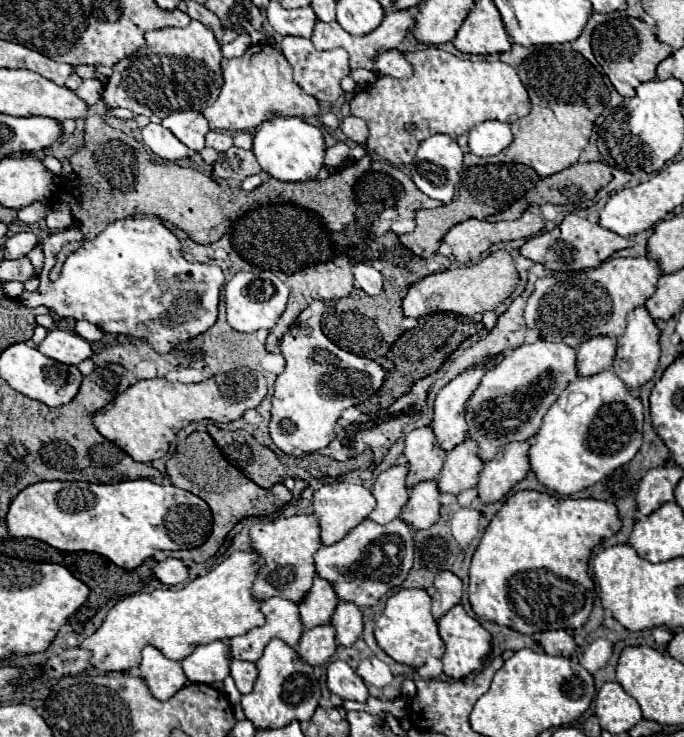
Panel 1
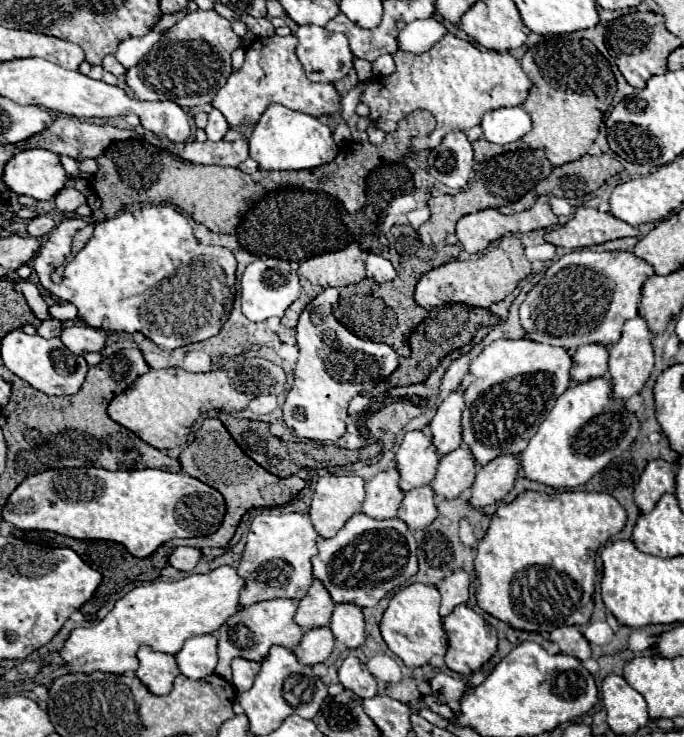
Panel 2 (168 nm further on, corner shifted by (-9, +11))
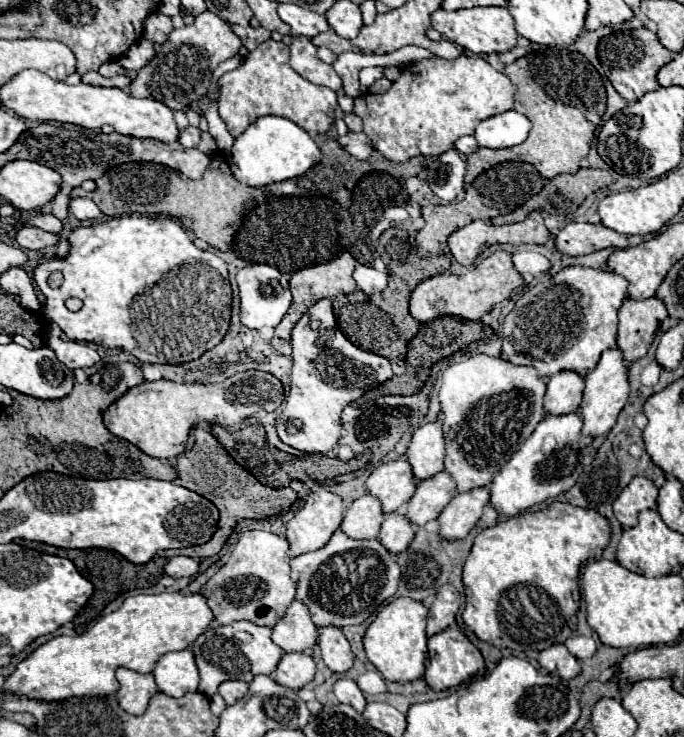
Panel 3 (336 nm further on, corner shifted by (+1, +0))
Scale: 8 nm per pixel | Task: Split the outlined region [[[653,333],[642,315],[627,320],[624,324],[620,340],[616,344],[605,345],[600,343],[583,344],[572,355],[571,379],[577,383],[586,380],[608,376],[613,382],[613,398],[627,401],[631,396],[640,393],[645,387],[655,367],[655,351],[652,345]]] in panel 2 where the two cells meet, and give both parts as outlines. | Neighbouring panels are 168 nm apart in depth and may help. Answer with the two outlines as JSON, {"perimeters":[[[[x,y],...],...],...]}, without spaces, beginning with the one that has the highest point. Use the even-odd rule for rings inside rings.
{"perimeters":[[[[642,315],[627,320],[620,340],[611,344],[609,352],[609,380],[613,382],[613,398],[627,401],[631,396],[640,393],[645,387],[655,367],[655,351],[652,345],[653,333]]],[[[600,343],[583,344],[572,355],[571,379],[577,383],[608,376],[610,346]]]]}

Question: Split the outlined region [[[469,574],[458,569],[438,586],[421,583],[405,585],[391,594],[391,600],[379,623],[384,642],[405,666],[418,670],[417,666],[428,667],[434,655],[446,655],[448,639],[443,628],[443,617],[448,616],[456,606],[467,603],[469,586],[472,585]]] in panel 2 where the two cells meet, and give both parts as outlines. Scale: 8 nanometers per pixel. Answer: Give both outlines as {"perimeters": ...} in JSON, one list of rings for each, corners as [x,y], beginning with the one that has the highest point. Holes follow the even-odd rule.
{"perimeters":[[[[458,569],[441,580],[437,586],[441,595],[440,617],[448,616],[456,606],[467,603],[469,586],[472,583],[469,574],[463,569]]],[[[421,583],[406,584],[393,592],[391,596],[388,608],[386,608],[382,620],[379,623],[382,638],[388,645],[388,648],[404,662],[405,666],[414,670],[418,670],[417,666],[425,665],[425,668],[428,667],[430,659],[434,655],[446,655],[448,639],[443,628],[443,617],[440,617],[439,614],[441,595],[437,590],[437,586]]]]}

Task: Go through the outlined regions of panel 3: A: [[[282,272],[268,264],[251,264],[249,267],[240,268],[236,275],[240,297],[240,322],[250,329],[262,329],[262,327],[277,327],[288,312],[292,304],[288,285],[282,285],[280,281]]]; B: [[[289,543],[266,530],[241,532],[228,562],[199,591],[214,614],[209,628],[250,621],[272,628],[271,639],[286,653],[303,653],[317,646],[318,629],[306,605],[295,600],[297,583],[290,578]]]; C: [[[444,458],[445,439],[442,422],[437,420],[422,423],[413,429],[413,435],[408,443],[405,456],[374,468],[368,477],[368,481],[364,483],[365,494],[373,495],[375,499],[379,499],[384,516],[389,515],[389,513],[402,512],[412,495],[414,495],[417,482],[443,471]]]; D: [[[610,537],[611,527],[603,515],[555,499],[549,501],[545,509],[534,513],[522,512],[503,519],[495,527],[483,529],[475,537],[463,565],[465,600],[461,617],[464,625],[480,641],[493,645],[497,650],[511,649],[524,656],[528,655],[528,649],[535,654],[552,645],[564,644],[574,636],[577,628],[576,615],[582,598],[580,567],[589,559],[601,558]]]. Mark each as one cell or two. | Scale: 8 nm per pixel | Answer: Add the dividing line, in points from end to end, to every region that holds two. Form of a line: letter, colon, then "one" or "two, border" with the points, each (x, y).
A: one
B: two, border (294, 599), (283, 614), (272, 628)
C: two, border (405, 456), (411, 468), (411, 474), (417, 481)
D: one

